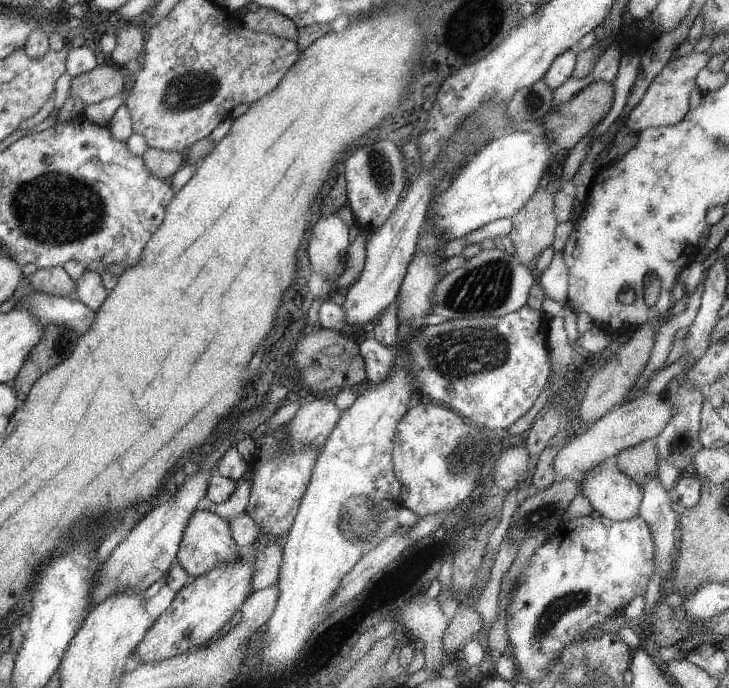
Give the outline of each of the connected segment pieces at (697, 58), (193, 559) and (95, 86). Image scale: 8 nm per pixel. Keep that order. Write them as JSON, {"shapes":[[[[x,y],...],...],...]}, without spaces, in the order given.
{"shapes":[[[[709,51],[706,53],[692,52],[687,57],[680,57],[668,61],[653,78],[642,98],[639,100],[639,103],[630,110],[623,124],[636,133],[649,127],[677,124],[688,113],[687,97],[693,88],[696,74],[705,67],[705,63],[712,55]]],[[[197,510],[191,512],[189,520],[183,529],[181,540],[178,544],[175,562],[191,577],[201,576],[208,572],[212,566],[220,565],[221,561],[232,561],[239,557],[239,547],[233,540],[230,532],[230,524],[226,519],[214,512]]],[[[113,64],[97,65],[93,70],[71,79],[68,97],[81,100],[83,105],[112,97],[124,87],[125,74],[122,68]]]]}

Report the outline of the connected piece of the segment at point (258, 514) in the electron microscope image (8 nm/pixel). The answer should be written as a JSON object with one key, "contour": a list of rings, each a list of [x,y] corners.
{"contour":[[[279,426],[276,432],[254,441],[252,483],[244,510],[256,522],[261,533],[269,533],[280,541],[292,526],[296,510],[310,481],[313,466],[319,458],[319,448],[309,446],[305,451],[285,453],[280,450],[281,441],[284,442],[282,426]]]}

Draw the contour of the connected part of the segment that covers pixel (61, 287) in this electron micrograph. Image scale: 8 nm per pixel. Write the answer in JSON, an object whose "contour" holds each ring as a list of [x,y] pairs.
{"contour":[[[62,265],[39,267],[30,275],[30,284],[35,291],[54,297],[76,299],[76,282],[65,273]]]}

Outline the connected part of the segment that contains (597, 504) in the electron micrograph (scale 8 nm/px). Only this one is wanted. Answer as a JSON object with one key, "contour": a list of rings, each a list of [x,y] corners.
{"contour":[[[602,463],[597,466],[601,468],[598,473],[583,473],[577,478],[578,490],[590,502],[592,510],[597,510],[601,516],[612,521],[622,521],[637,516],[640,502],[643,500],[643,488],[624,471],[619,470],[617,465],[604,469],[601,467]]]}

